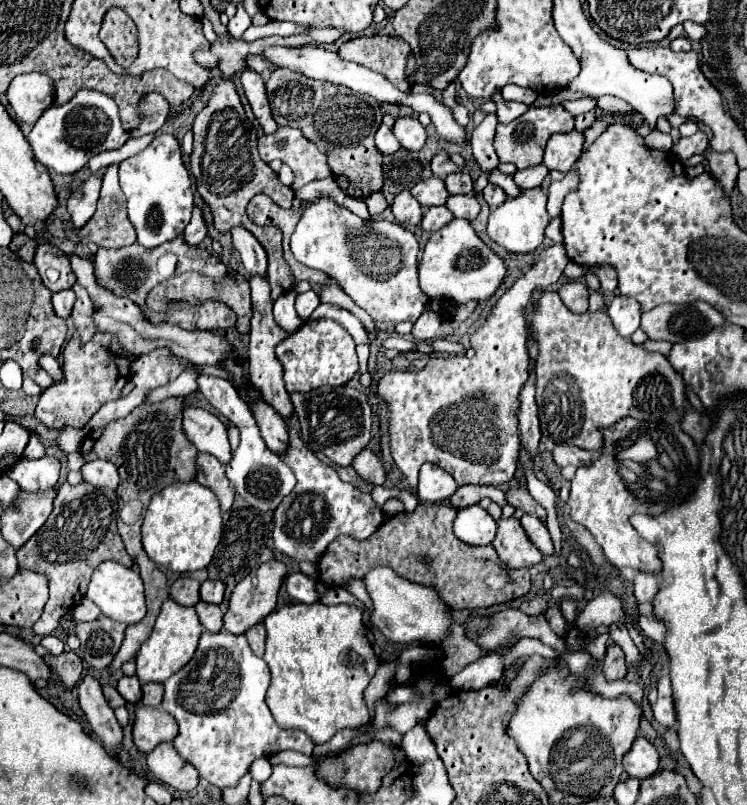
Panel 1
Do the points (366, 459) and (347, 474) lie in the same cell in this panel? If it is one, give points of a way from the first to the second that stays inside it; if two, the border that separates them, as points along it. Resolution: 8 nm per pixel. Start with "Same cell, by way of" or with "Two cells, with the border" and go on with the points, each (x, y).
Two cells, with the border (351, 465), (354, 468), (354, 471), (356, 471), (356, 473), (365, 482), (374, 484), (375, 486)

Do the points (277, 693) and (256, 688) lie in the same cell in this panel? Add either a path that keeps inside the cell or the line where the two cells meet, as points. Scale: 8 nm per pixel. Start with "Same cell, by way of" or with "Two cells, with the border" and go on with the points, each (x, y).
Two cells, with the border (263, 658), (268, 664), (271, 673), (271, 683), (265, 696), (265, 702), (268, 704), (276, 723), (282, 729), (303, 729), (315, 744)

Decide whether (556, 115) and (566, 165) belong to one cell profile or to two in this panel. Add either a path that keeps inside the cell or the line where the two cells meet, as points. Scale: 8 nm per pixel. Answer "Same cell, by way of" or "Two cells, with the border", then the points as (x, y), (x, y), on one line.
Two cells, with the border (542, 164), (544, 149), (548, 139), (556, 133), (567, 133), (575, 129)

